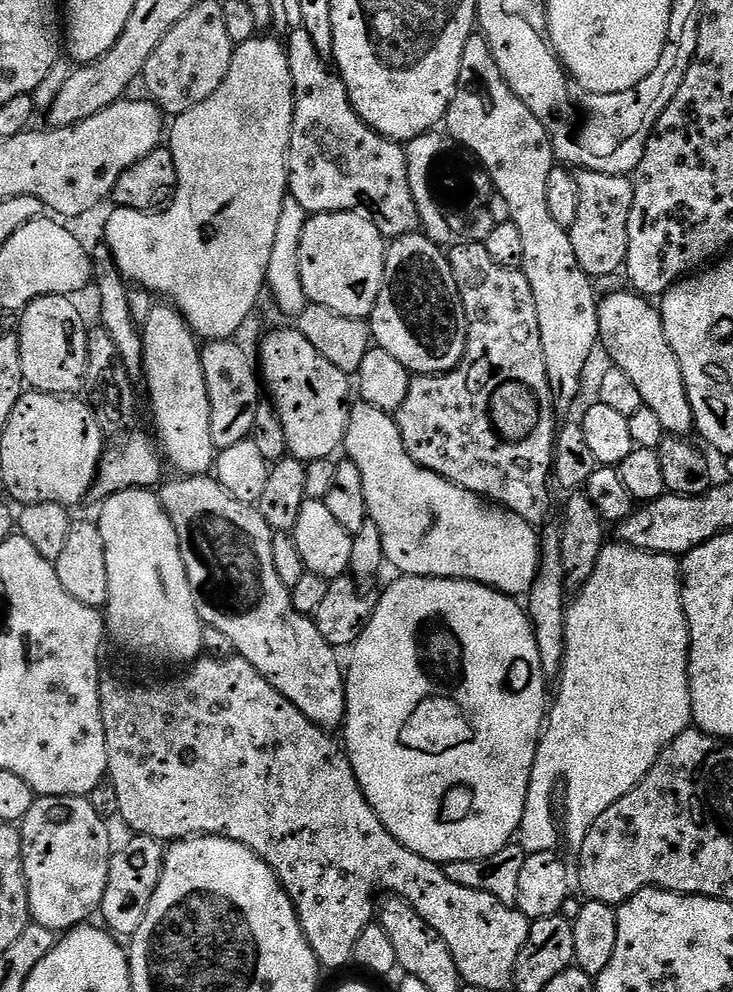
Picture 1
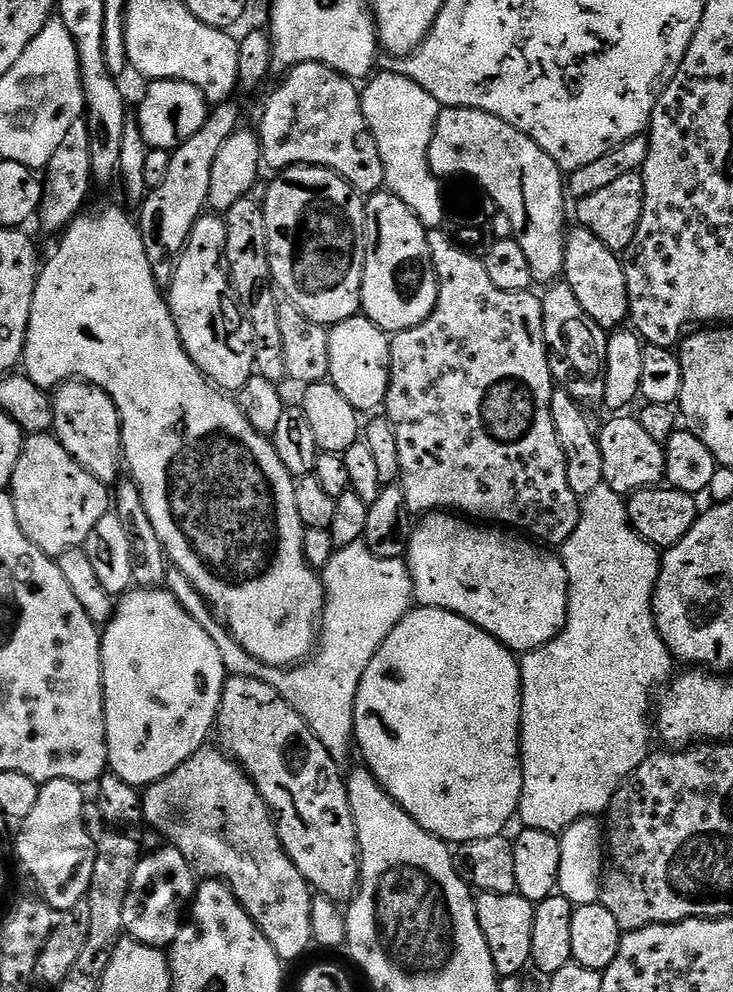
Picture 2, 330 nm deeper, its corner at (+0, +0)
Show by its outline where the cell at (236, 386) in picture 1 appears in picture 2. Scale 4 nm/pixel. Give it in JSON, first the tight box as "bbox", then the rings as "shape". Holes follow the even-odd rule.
{"bbox":[166,214,254,393],"shape":[[[201,214],[198,222],[194,222],[194,230],[190,230],[190,238],[186,242],[184,252],[176,262],[172,279],[166,288],[168,309],[172,312],[174,322],[178,326],[178,334],[182,338],[182,346],[186,354],[202,370],[202,374],[217,388],[229,393],[239,392],[242,386],[254,375],[254,342],[252,331],[240,313],[236,296],[232,293],[230,269],[224,259],[226,250],[226,234],[228,226],[225,217],[220,214]]]}

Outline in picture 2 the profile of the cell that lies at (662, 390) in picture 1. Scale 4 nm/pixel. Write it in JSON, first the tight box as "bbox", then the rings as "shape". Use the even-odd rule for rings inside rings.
{"bbox":[563,226,629,330],"shape":[[[576,226],[566,236],[564,246],[564,275],[563,279],[574,290],[582,310],[598,322],[605,330],[616,330],[620,324],[629,319],[628,314],[628,291],[626,290],[626,274],[621,257],[611,252],[590,230]]]}

